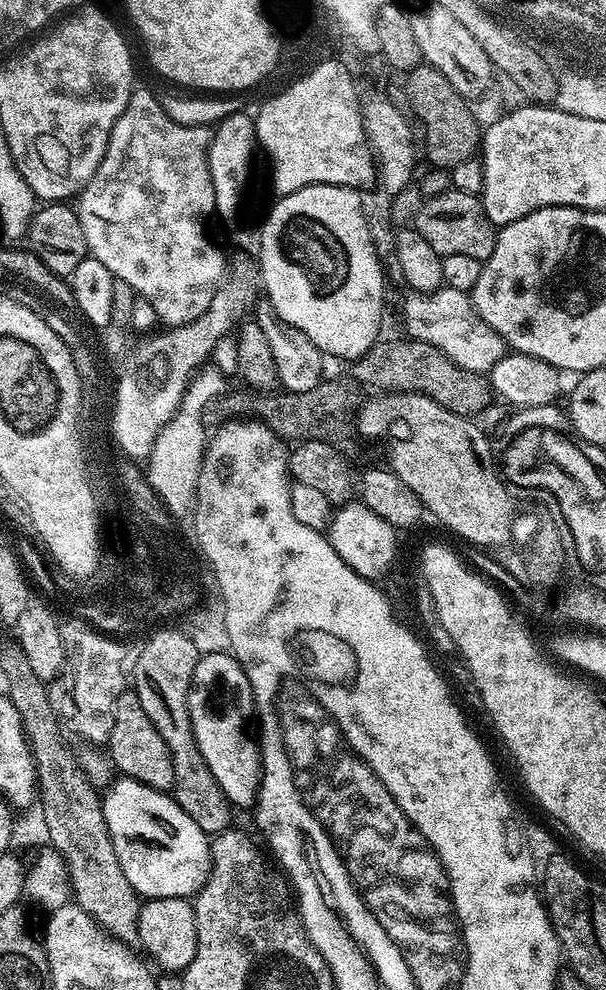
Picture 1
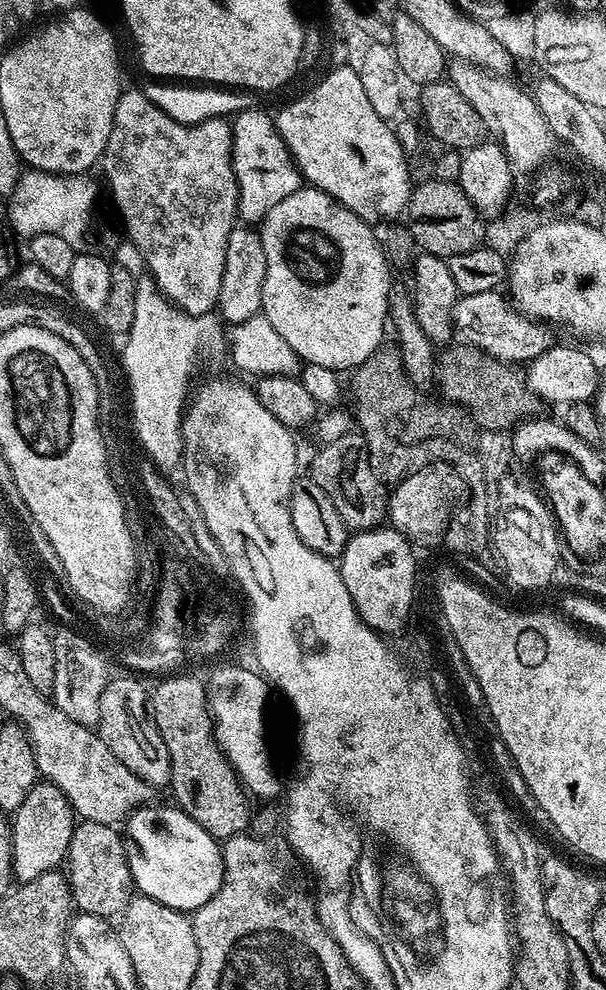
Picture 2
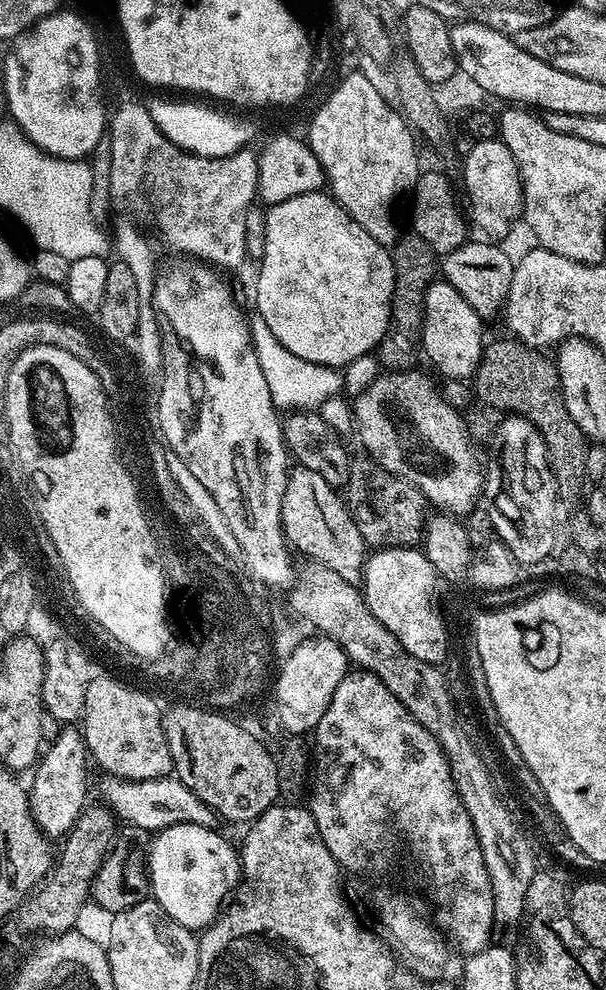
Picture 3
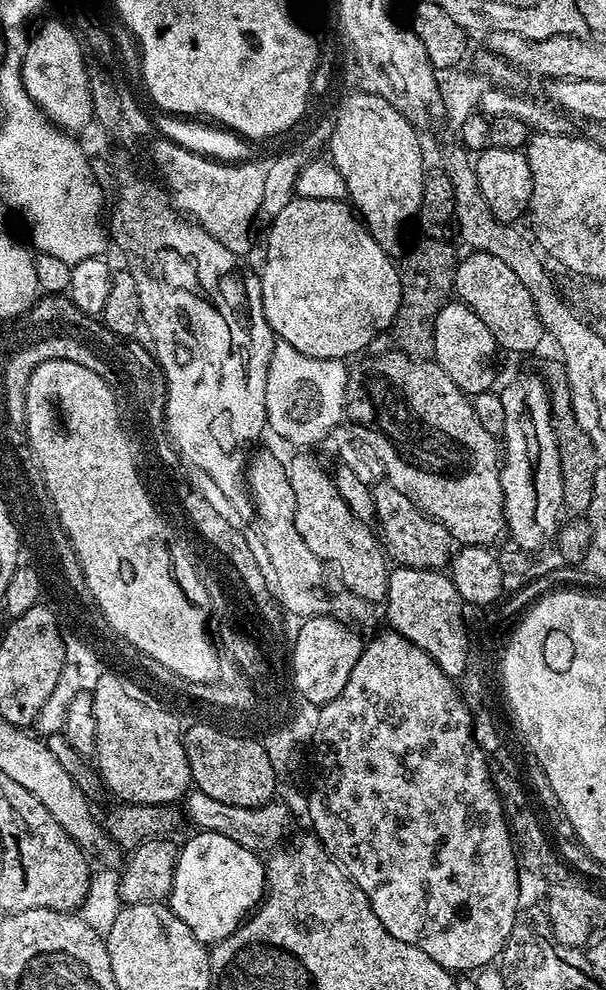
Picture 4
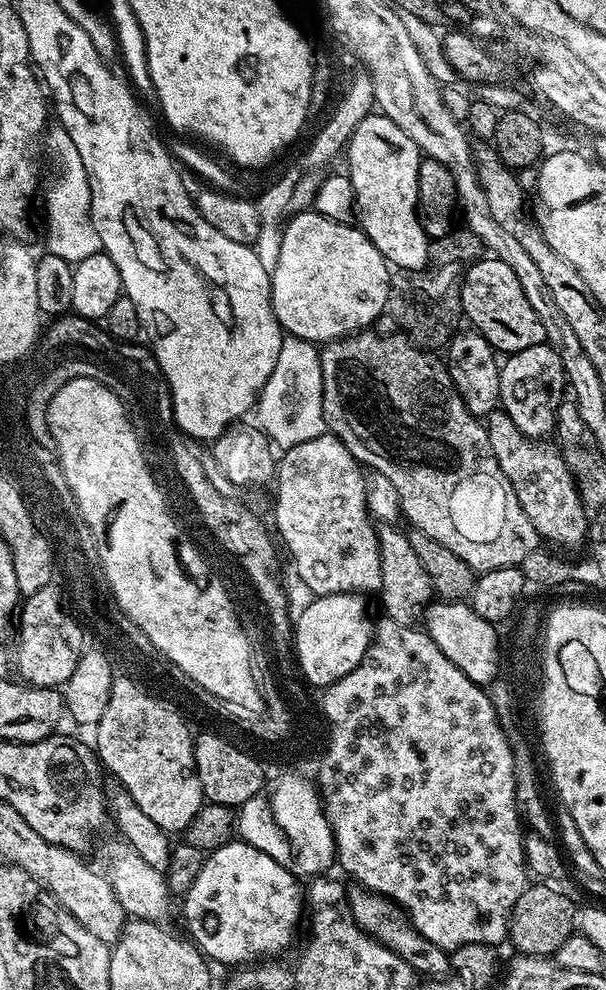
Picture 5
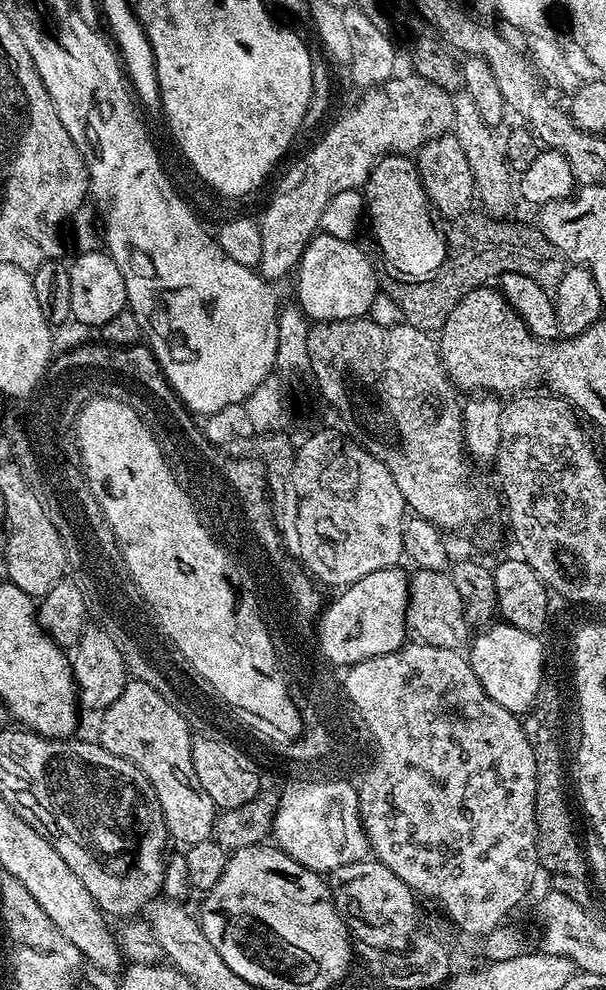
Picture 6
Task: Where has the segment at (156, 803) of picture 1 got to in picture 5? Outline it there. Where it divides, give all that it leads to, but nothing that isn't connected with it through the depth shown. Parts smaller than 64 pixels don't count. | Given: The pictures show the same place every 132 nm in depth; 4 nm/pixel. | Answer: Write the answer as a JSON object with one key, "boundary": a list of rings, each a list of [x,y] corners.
{"boundary":[[[239,838],[229,839],[227,844],[221,844],[220,847],[211,849],[205,855],[202,870],[198,870],[198,878],[194,878],[194,886],[190,886],[188,892],[183,893],[184,900],[184,920],[188,923],[187,935],[191,937],[197,948],[204,953],[209,961],[221,960],[224,964],[232,964],[231,966],[247,966],[253,962],[263,961],[265,958],[279,957],[279,952],[284,952],[292,944],[292,939],[296,936],[296,927],[301,927],[302,913],[306,908],[306,896],[302,891],[301,881],[293,876],[290,870],[286,870],[282,866],[278,866],[278,862],[274,862],[274,858],[270,858],[270,854],[262,854],[262,850],[258,850],[254,846],[244,843]]]}

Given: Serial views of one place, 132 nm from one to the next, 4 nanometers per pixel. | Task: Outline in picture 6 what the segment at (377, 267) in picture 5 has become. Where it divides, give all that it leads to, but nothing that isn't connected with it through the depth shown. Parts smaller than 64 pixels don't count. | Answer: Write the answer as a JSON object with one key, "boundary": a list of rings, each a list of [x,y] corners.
{"boundary":[[[317,234],[304,245],[304,252],[294,273],[296,280],[295,303],[309,321],[321,320],[358,320],[367,317],[378,295],[378,272],[372,269],[368,256],[359,248],[359,243],[342,238]]]}

